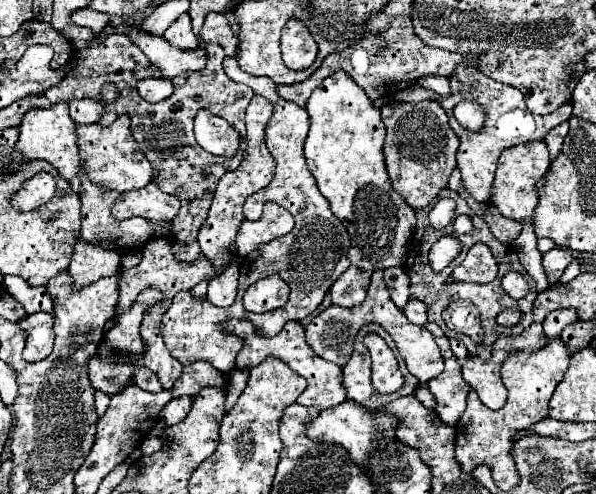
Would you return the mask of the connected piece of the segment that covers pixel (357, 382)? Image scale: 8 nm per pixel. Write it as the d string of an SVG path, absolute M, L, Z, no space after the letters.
M367 325L367 327L363 327L361 333L363 335L355 345L355 351L353 351L349 363L343 367L343 387L347 391L347 399L373 411L373 409L381 409L383 405L387 405L399 397L415 393L415 389L419 387L419 381L415 381L415 377L411 377L403 359L399 359L399 367L405 377L405 387L393 395L381 395L373 389L373 385L371 385L371 355L363 343L363 337L365 337L365 333L377 333L379 337L383 337L387 341L391 351L395 351L395 343L393 343L391 335L379 325Z

